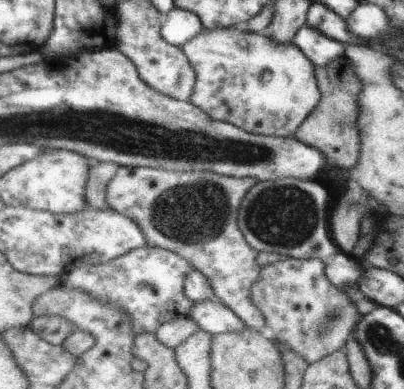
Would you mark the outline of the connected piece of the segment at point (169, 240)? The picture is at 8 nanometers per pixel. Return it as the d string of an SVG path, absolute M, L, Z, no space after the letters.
M121 166L119 173L110 182L108 201L111 208L123 215L128 215L139 223L139 227L147 235L148 245L169 249L185 259L189 260L199 271L203 271L215 289L217 299L231 307L243 321L252 329L267 331L267 317L254 301L254 286L261 279L261 265L259 265L259 251L247 240L239 222L243 203L247 195L259 180L249 178L236 178L235 176L217 175L221 179L219 187L194 183L191 179L183 183L183 175L175 175L170 170L156 169L151 167Z

